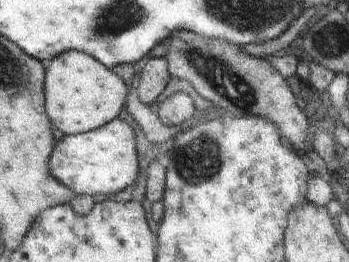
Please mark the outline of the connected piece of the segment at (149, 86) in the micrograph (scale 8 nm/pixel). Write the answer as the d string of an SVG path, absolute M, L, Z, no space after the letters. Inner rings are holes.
M151 57L141 70L137 92L141 102L149 105L169 86L170 68L166 57Z

